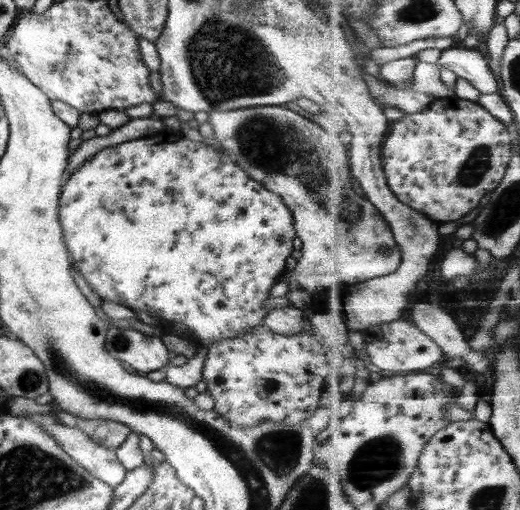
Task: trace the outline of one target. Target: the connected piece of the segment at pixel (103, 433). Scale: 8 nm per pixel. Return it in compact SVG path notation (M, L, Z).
M55 411L52 414L61 425L80 429L91 441L115 452L133 432L131 427L115 420L84 420L64 411Z

